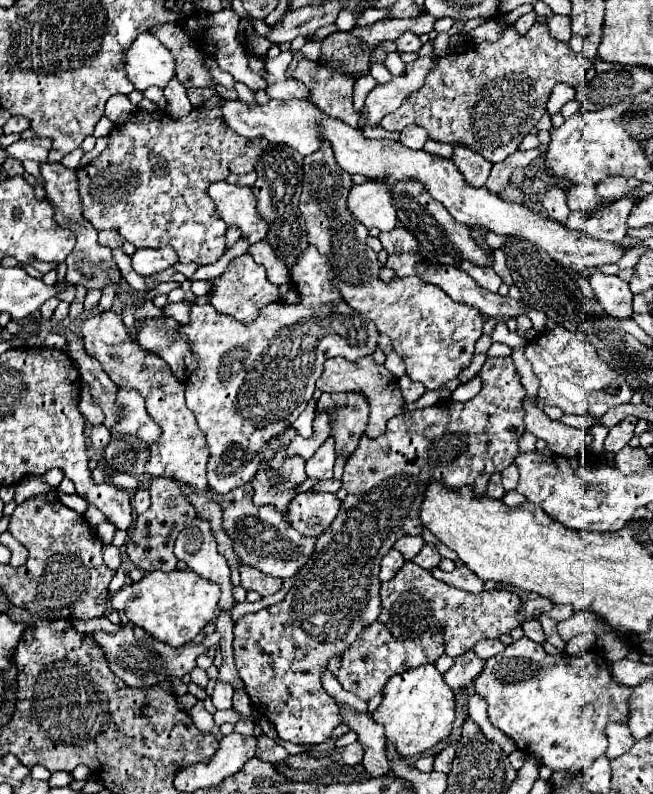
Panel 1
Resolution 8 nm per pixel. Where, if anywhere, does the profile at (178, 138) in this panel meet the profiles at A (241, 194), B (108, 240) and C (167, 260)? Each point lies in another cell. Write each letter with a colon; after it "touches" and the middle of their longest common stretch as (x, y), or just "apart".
A: touches (213, 202)
B: touches (114, 229)
C: touches (162, 247)

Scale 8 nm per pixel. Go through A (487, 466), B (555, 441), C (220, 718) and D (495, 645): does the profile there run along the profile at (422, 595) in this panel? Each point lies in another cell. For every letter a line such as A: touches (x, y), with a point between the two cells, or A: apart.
A: touches (380, 600)
B: apart
C: apart
D: touches (483, 639)

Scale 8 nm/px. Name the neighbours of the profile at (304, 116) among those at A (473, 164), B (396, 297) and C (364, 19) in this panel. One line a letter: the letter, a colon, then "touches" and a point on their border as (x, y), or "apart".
A: touches (464, 176)
B: touches (333, 155)
C: apart

